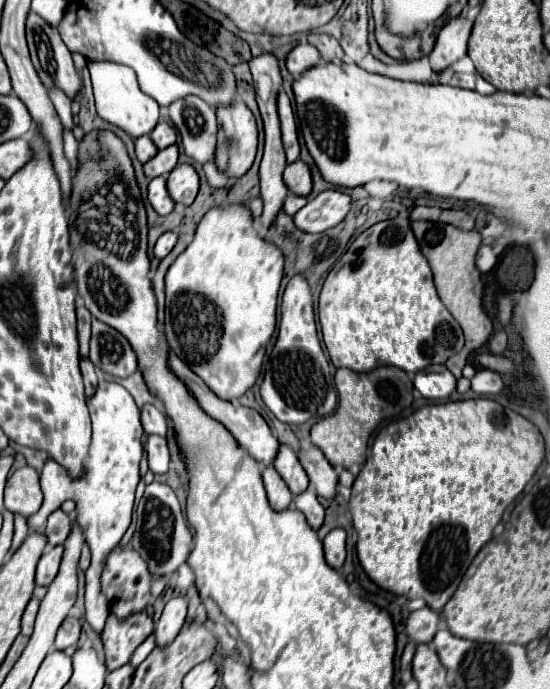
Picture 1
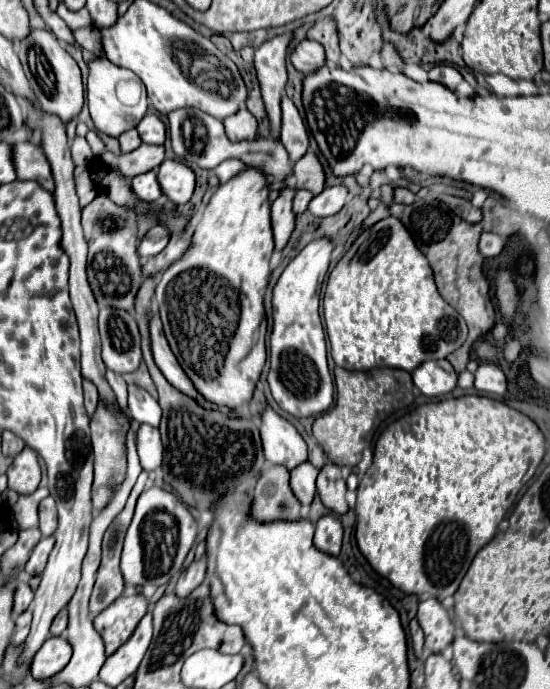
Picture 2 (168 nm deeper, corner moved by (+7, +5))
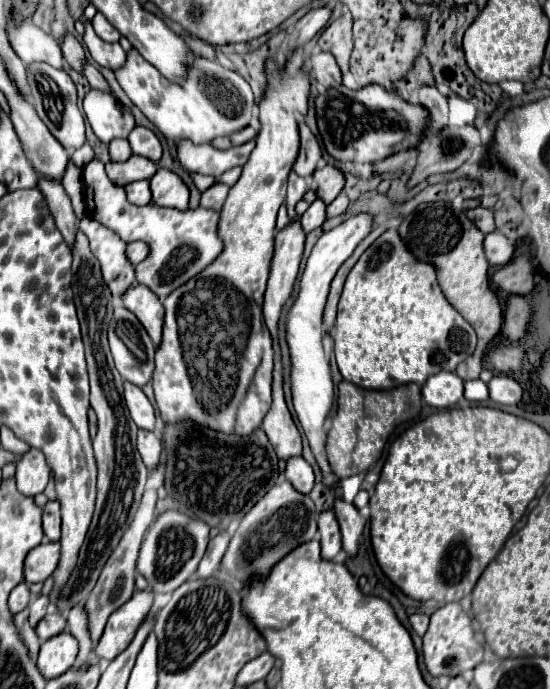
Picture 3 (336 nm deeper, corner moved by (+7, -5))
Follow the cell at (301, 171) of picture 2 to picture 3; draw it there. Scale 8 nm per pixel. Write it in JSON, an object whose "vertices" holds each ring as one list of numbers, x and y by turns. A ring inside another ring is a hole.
{"vertices":[[326,164,326,166,322,166,322,168,318,168,314,172,310,188,318,194,320,200,324,200,326,204,330,204,342,192,344,184,346,184,344,174,336,166]]}

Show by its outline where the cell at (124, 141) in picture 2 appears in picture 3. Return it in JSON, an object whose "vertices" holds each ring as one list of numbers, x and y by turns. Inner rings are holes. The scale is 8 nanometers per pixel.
{"vertices":[[116,138,108,144,108,152,110,152,110,160,112,162,124,162,132,156,132,150,130,150,130,144,128,140,124,138]]}

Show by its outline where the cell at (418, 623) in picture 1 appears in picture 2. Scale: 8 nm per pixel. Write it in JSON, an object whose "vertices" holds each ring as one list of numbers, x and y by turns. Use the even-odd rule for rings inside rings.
{"vertices":[[428,598,428,600,418,604,416,620,418,620,418,624,426,636,424,650,438,652,452,642,454,616,450,610,444,610,436,598]]}

